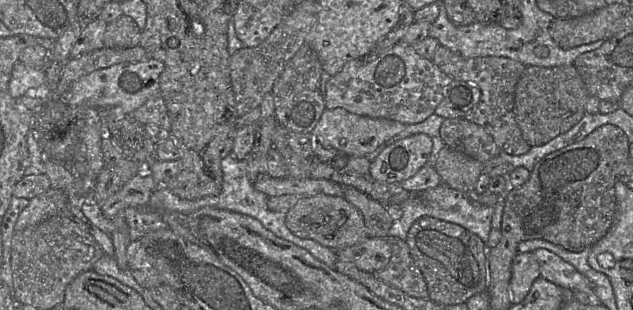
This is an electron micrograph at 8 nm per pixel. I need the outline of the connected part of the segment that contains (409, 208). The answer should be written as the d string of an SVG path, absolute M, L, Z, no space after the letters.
M440 184L423 193L411 194L412 196L401 205L402 216L392 222L387 237L396 237L405 241L412 224L420 217L430 216L459 225L486 243L492 228L491 220L494 214L494 207L482 206L472 200L468 194L470 193L456 191L445 184Z

